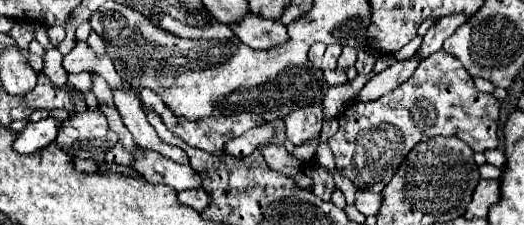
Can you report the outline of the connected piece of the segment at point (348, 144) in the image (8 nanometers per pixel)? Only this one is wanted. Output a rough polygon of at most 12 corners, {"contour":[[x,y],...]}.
{"contour":[[441,49],[353,103],[335,167],[381,193],[423,139],[497,149],[499,107]]}

